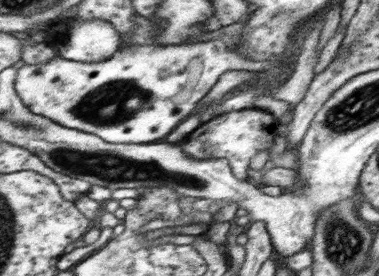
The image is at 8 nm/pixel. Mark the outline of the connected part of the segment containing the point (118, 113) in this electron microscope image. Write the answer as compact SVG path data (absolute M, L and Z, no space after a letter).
M217 36L207 42L179 47L155 47L153 45L131 46L127 50L117 50L107 61L71 61L59 55L47 62L21 66L18 71L16 89L19 97L35 113L59 122L59 125L94 133L109 143L155 143L163 139L183 117L187 117L197 101L209 91L223 71L245 70L267 71L275 66L273 59L249 60L227 49L227 36Z

